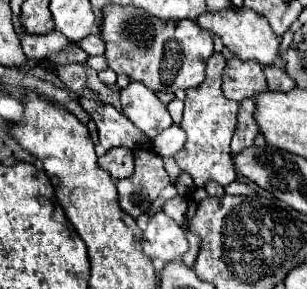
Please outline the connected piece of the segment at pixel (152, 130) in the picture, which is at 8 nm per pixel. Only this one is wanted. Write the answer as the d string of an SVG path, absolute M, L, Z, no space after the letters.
M130 82L126 88L122 88L120 102L124 116L152 140L164 128L172 126L172 118L168 114L166 104L140 82Z

